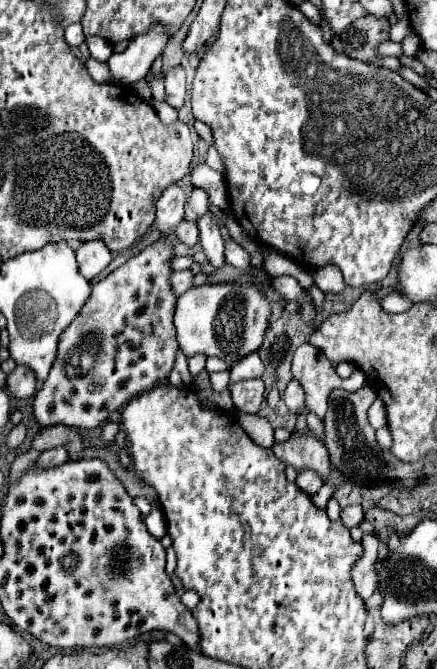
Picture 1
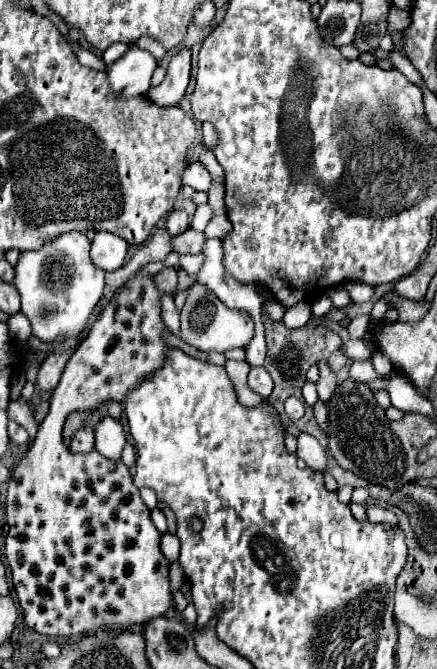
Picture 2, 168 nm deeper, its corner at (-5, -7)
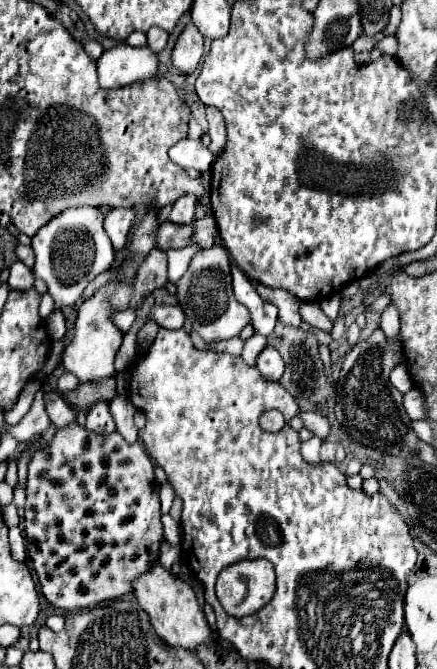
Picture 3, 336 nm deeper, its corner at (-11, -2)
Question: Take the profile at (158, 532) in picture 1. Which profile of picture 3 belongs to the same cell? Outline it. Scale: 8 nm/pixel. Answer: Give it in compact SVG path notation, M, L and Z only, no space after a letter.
M165 481L161 485L161 513L169 513L171 505L173 505L173 499L175 499L175 491L169 487L169 483Z

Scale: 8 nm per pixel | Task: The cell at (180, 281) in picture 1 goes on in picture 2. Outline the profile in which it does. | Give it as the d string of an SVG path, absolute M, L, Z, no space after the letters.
M165 268L159 274L155 274L153 278L163 294L171 296L175 292L175 288L177 288L177 270L175 268Z

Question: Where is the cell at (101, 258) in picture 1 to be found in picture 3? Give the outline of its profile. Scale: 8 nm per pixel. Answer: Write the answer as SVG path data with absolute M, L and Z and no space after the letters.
M109 209L105 215L105 231L113 243L113 247L119 251L127 243L127 235L131 229L131 223L135 219L135 211L129 209Z

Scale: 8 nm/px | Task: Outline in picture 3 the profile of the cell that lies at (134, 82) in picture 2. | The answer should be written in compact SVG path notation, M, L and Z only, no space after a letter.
M111 47L97 59L99 85L103 89L117 89L135 81L157 77L157 65L157 55L151 53L149 47Z

